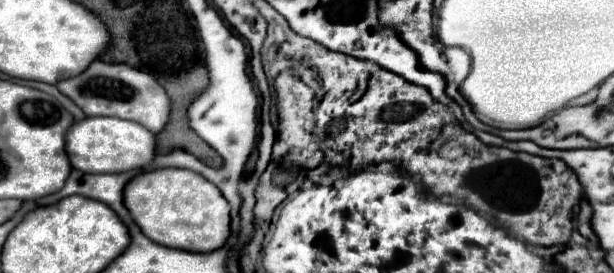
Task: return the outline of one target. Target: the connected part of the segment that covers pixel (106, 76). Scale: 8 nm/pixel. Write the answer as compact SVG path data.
M96 59L86 71L60 81L56 87L62 95L70 97L88 117L114 115L118 119L136 121L152 133L160 133L168 123L170 99L166 99L166 91L162 89L162 85L150 73L134 69L126 63L106 63Z

